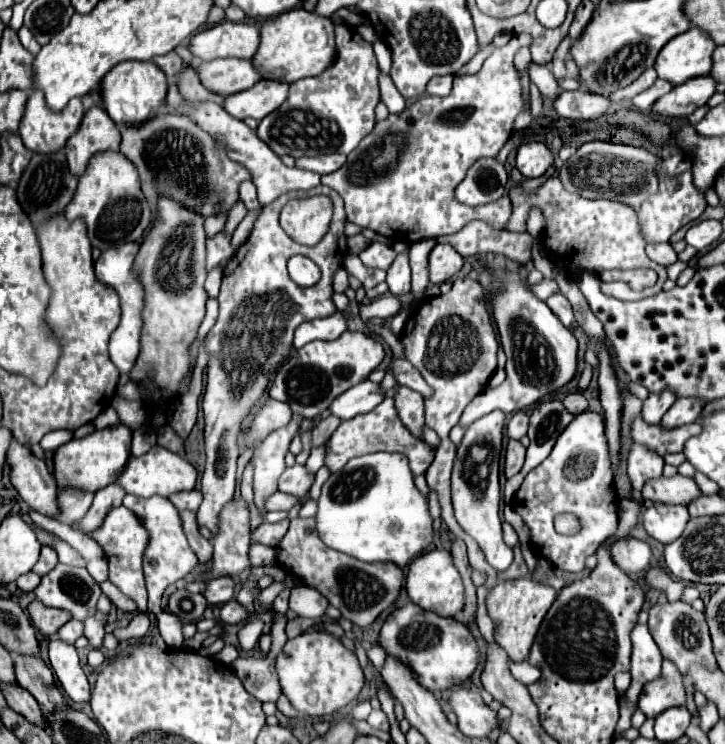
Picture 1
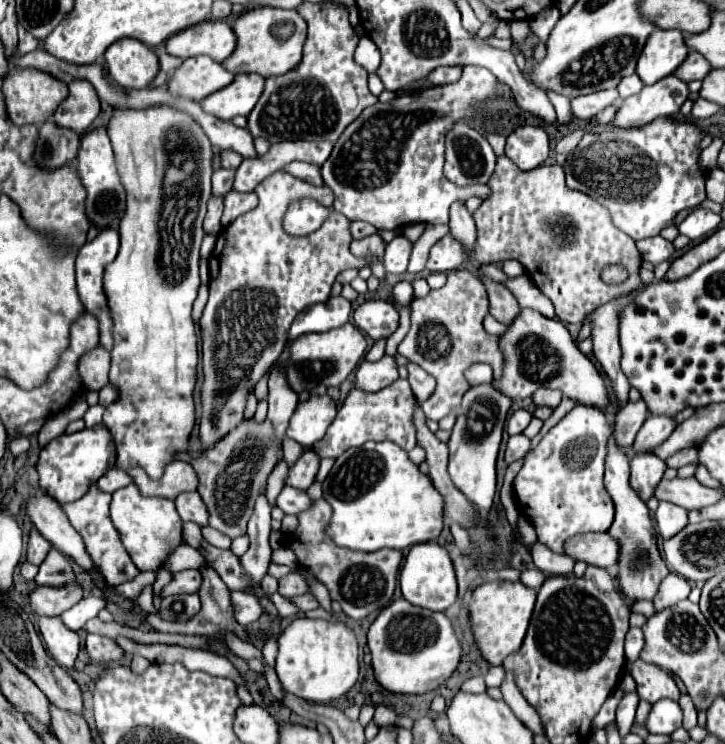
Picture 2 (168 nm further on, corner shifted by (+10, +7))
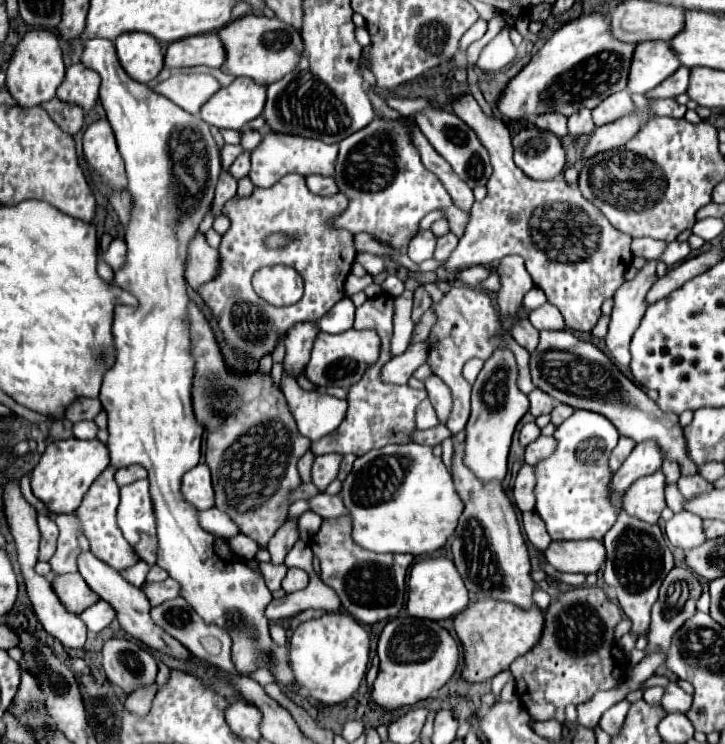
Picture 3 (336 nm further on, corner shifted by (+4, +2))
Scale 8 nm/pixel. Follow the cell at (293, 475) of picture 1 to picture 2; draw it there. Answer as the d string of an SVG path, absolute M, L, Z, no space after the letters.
M306 450L306 454L302 454L302 458L290 468L290 476L286 480L288 486L308 490L316 480L318 468L320 468L320 456L314 450Z

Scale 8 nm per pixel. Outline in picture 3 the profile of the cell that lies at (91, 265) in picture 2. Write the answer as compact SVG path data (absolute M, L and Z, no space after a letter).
M112 239L110 247L100 253L100 259L108 263L112 269L120 269L126 261L126 243L124 239Z

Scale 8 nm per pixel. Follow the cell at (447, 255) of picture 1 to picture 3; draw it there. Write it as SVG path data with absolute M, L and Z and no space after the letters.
M472 95L456 99L452 103L452 107L454 107L454 113L466 125L470 125L470 129L474 129L474 133L478 135L482 145L488 149L494 173L486 185L488 195L484 197L484 201L474 203L466 231L460 237L456 249L446 259L444 269L448 273L458 273L472 265L492 265L494 261L500 261L506 255L520 255L526 261L526 269L528 269L530 277L534 279L536 287L540 287L546 293L546 299L552 305L556 305L558 311L562 313L566 327L580 331L580 333L592 331L592 327L600 319L602 303L606 299L612 299L616 289L622 287L622 283L626 281L624 273L632 263L632 249L630 249L632 237L614 229L608 223L608 219L602 215L602 211L596 209L588 199L582 197L578 185L566 183L566 179L562 175L558 175L550 181L534 181L534 179L526 177L512 163L512 143L510 143L508 127L498 117L496 119L486 117Z

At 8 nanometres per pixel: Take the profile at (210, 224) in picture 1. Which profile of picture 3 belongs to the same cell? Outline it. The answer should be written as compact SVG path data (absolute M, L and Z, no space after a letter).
M244 151L244 153L232 163L232 167L230 167L228 171L230 171L230 175L232 175L236 181L240 181L242 177L246 177L248 171L250 171L250 153Z

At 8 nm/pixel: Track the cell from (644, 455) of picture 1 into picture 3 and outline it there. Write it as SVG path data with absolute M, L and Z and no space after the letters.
M662 469L656 471L654 475L646 475L628 487L628 491L622 497L622 507L630 515L646 523L658 523L660 513L666 507L664 487L666 487L666 477Z

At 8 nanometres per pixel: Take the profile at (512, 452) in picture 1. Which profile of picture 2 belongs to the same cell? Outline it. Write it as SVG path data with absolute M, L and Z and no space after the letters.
M518 434L518 436L510 436L508 440L508 446L506 446L506 462L514 462L514 460L520 460L528 454L530 450L530 438L526 438L524 434Z

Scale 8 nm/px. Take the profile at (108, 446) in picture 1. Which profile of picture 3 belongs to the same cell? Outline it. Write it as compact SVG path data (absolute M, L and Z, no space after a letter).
M64 439L64 441L54 441L46 447L44 455L40 457L38 465L32 471L32 493L52 511L52 513L72 513L80 507L82 497L102 475L102 471L110 465L110 455L108 447L98 441L80 441L80 439Z

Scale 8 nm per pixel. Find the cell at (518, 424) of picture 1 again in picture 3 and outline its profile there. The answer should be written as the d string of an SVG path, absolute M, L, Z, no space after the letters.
M526 423L520 431L520 445L526 447L528 443L532 443L538 437L540 437L540 427L536 423Z

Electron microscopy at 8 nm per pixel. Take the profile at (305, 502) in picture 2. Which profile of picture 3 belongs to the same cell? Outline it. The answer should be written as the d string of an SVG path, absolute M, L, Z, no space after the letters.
M318 493L314 497L308 499L308 505L310 505L310 511L318 513L320 517L340 517L340 515L346 515L346 507L342 503L342 499L336 495L326 495L326 493Z

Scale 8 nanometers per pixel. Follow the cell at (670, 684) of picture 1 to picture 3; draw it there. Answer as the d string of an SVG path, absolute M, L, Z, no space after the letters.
M670 681L670 683L664 687L664 697L662 697L660 705L662 705L662 709L664 709L666 713L670 713L670 711L686 713L686 711L690 709L690 705L692 705L692 697L690 697L688 693L684 693L684 691L678 687L678 683Z

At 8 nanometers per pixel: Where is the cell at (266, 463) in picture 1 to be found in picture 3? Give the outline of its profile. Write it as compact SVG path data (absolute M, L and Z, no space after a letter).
M298 323L290 335L286 337L286 357L284 357L284 373L298 377L306 363L310 361L310 351L314 337L318 335L318 329L314 329L314 323Z

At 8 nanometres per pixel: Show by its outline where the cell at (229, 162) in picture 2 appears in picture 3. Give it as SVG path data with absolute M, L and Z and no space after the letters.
M224 145L224 149L222 149L222 167L228 169L240 153L242 153L242 147L238 147L238 145Z

